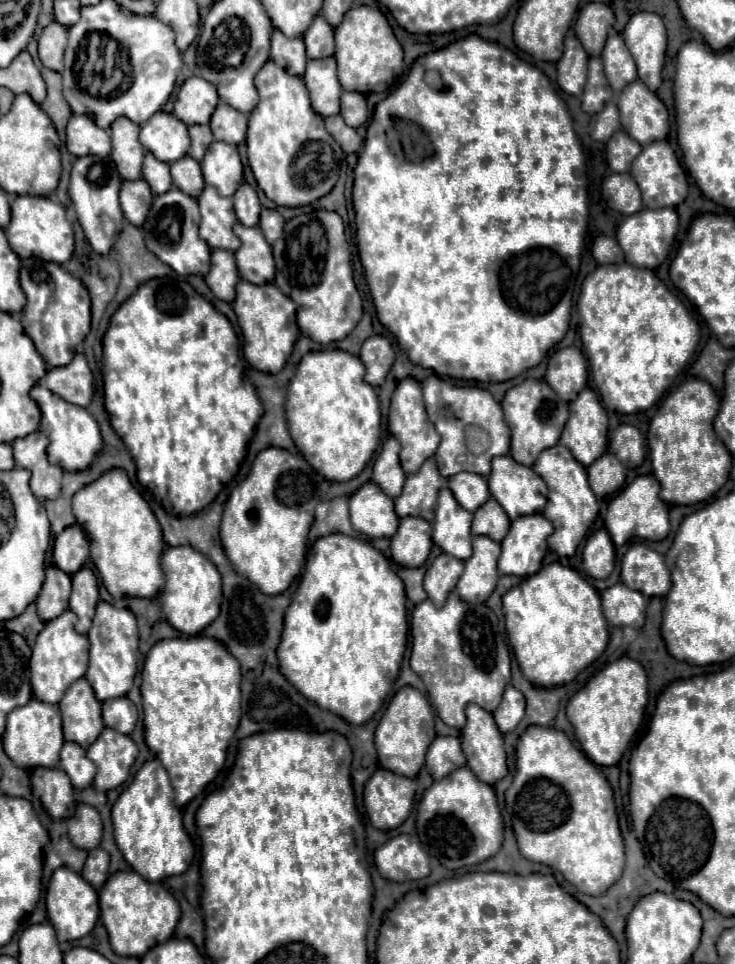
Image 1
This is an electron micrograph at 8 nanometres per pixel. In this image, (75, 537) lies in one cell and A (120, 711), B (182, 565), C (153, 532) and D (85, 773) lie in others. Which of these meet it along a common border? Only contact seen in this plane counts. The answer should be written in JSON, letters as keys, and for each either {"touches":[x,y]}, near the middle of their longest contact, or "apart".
{"A":"apart","B":"apart","C":{"touches":[85,537]},"D":"apart"}

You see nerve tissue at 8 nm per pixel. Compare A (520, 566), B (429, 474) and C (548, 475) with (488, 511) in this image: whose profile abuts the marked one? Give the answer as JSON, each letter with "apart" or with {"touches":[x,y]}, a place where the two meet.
{"A":{"touches":[506,532]},"B":"apart","C":"apart"}

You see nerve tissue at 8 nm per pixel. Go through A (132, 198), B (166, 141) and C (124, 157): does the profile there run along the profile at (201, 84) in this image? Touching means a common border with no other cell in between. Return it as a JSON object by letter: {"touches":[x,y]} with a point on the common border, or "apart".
{"A":"apart","B":{"touches":[179,119]},"C":"apart"}

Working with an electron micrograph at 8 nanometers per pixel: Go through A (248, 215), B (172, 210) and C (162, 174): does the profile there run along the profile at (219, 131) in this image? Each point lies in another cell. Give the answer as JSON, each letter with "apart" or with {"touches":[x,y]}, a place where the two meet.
{"A":"apart","B":"apart","C":"apart"}

